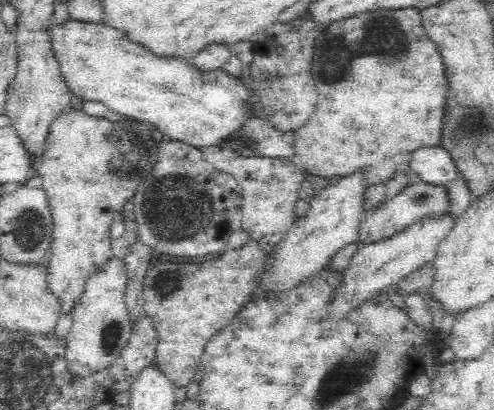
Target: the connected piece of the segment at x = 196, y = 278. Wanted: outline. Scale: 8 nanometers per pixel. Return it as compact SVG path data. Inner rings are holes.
M249 239L240 247L227 247L223 252L214 257L203 258L203 263L190 265L186 262L173 263L169 261L153 261L143 275L141 283L143 292L143 305L145 319L153 326L153 332L157 334L157 345L152 367L157 368L171 383L175 389L185 387L193 380L196 369L199 369L201 353L205 347L205 341L217 333L217 329L225 327L249 301L254 297L253 274L265 261L265 251L256 242L256 239Z

